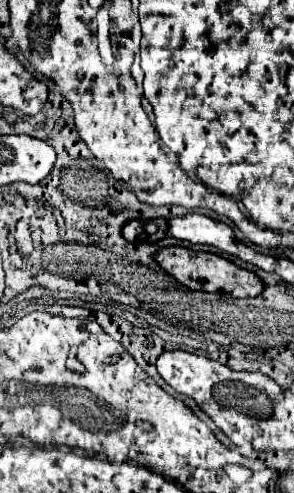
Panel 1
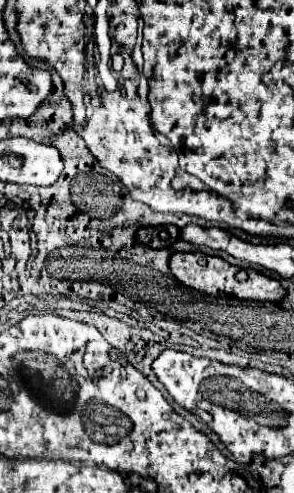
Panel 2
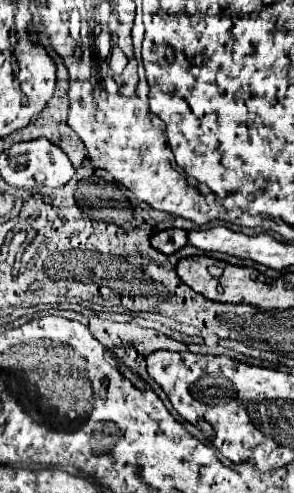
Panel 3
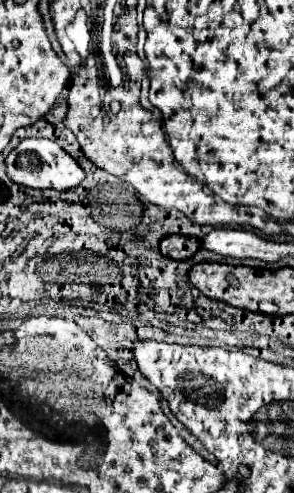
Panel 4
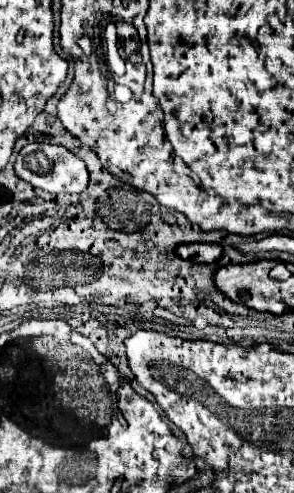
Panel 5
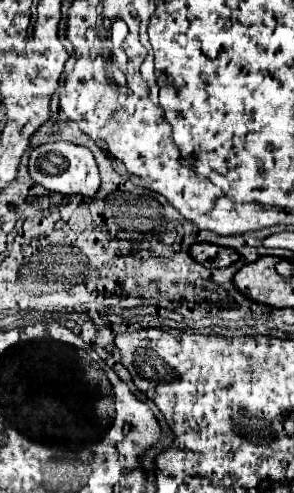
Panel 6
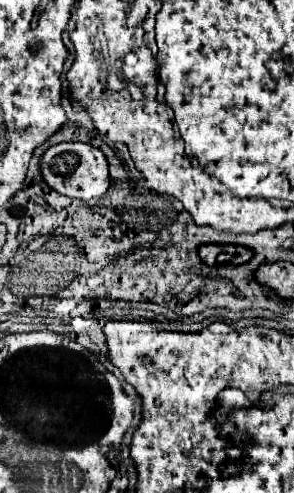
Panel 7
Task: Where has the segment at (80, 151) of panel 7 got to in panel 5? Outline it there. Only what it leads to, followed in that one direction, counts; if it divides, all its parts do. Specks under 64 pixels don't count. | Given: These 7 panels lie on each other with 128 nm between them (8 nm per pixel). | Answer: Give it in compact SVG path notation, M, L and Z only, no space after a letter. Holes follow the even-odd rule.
M46 142L26 144L16 156L14 170L24 182L28 182L40 190L54 192L54 194L58 194L58 192L84 192L88 186L86 164L80 158L76 158L70 150L66 150L64 146L54 146L54 144L46 144Z

